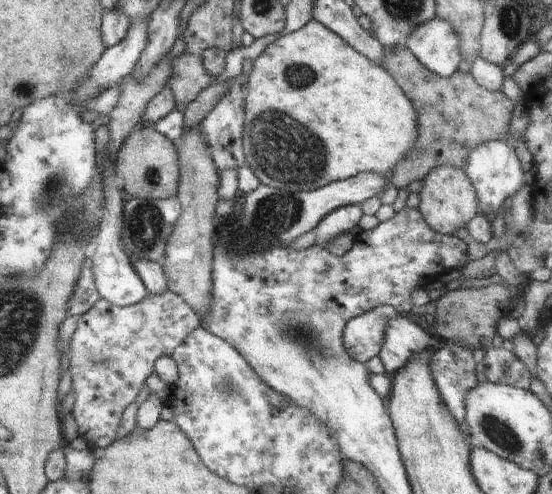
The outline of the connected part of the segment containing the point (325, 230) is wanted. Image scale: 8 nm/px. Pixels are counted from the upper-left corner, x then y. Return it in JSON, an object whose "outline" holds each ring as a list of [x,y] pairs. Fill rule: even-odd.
{"outline":[[[347,205],[332,210],[321,219],[317,227],[315,244],[325,246],[334,236],[347,232],[358,232],[359,220],[363,212],[360,205]]]}

